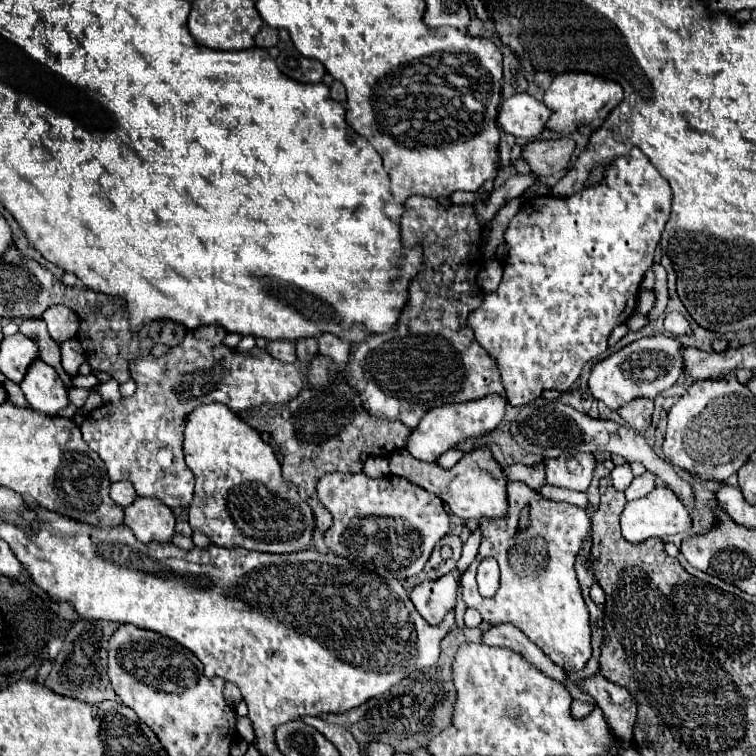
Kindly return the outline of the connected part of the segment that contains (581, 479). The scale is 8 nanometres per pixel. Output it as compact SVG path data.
M566 455L566 459L544 459L546 483L574 491L586 491L594 465L594 455Z

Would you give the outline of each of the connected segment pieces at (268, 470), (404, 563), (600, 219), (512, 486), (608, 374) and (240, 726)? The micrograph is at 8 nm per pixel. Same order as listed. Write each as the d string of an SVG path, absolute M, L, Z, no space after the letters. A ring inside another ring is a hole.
M208 403L196 407L186 417L182 451L186 465L196 477L196 491L190 503L190 527L192 531L208 535L208 539L218 547L242 547L248 551L260 553L292 553L302 551L312 541L314 533L314 517L312 509L298 497L296 487L290 487L282 481L280 463L268 443L260 439L260 433L248 423L240 421L236 413L232 413L222 403Z
M326 473L318 479L316 495L334 517L332 527L324 533L324 543L328 551L342 559L350 559L386 579L402 581L418 575L424 569L424 563L428 561L434 545L448 533L450 527L444 503L434 493L428 493L416 483L394 475L370 479L364 473Z
M634 149L634 151L630 151L630 155L614 159L614 163L604 171L604 181L600 185L582 189L580 193L576 193L572 197L548 197L548 195L532 197L532 201L526 201L522 205L522 209L512 217L512 221L508 223L508 229L504 233L504 239L508 245L508 255L504 259L502 283L494 293L486 293L482 305L478 309L474 309L468 317L468 327L474 331L476 341L486 351L490 351L490 357L494 359L494 363L500 371L502 385L506 389L506 397L512 407L522 407L522 405L532 403L534 399L540 397L540 393L544 389L554 389L560 393L568 391L572 387L572 383L578 379L584 363L588 363L590 359L594 359L606 351L608 337L610 337L612 329L616 325L622 325L622 321L626 323L634 315L640 283L644 279L644 273L652 265L654 249L660 241L660 233L662 233L662 227L664 227L668 215L670 215L670 185L666 183L666 179L662 179L662 175L658 175L658 171L646 159L646 155L638 149Z
M520 481L509 482L506 489L508 489L508 511L506 511L506 515L504 515L504 517L494 517L492 519L487 519L485 517L481 519L480 526L482 529L482 538L478 555L476 559L474 559L474 563L468 567L468 571L460 577L460 591L462 591L462 599L464 599L466 607L476 609L476 611L482 615L482 619L484 619L484 621L488 621L490 625L512 623L514 627L518 627L518 629L520 629L520 631L522 631L522 633L524 633L532 643L536 643L536 645L538 645L538 647L540 647L540 649L542 649L542 651L544 651L544 653L546 653L546 655L548 655L556 665L564 667L564 671L580 671L580 669L586 665L586 661L588 661L588 657L590 657L590 653L592 653L592 649L590 649L590 623L588 623L588 609L586 609L586 605L584 605L584 599L582 599L582 593L580 593L580 585L578 585L578 579L576 579L576 573L574 573L574 557L576 557L576 553L578 553L578 549L580 549L580 545L582 545L582 539L586 537L586 533L588 533L588 529L590 529L590 521L588 521L588 517L586 517L586 511L584 511L584 509L580 509L578 505L546 501L546 499L542 499L542 496L539 493L530 489L526 483L520 483ZM524 505L530 506L530 527L518 535L518 519L520 519L520 509L522 509ZM513 546L514 553L512 553L509 563L508 552ZM491 556L498 561L502 577L500 577L498 593L496 593L492 599L484 599L484 597L478 593L478 585L476 585L476 569L478 569L478 564L481 560Z
M666 335L644 337L622 347L618 353L592 367L592 375L588 381L590 393L594 395L594 399L606 403L606 407L610 407L612 411L618 411L620 407L640 397L654 399L662 391L670 389L682 375L682 357L678 355L680 347L682 345L674 337Z
M238 717L238 721L236 721L236 731L238 731L238 735L240 735L242 739L246 739L248 743L254 741L254 727L252 727L252 723L250 723L248 717Z

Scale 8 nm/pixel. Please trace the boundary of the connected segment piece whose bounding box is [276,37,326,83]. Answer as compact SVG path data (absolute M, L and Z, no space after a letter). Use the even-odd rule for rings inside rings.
M280 37L278 51L280 53L276 57L276 65L286 77L298 83L320 83L322 81L326 73L324 65L300 55L288 37Z

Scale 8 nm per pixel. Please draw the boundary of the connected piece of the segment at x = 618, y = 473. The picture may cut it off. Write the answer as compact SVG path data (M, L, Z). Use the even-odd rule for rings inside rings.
M628 463L622 465L622 467L614 467L614 471L611 471L612 485L617 491L626 491L626 487L632 483L632 473L630 473L630 467Z

